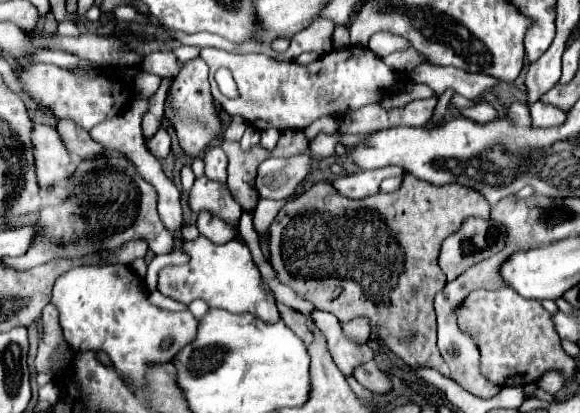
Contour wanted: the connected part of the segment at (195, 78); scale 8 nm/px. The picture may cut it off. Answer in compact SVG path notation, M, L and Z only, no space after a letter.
M194 58L184 64L182 72L172 80L170 100L166 102L166 118L174 124L180 146L188 156L198 156L212 140L220 134L220 118L218 108L214 108L214 100L208 84L208 66L204 60Z

